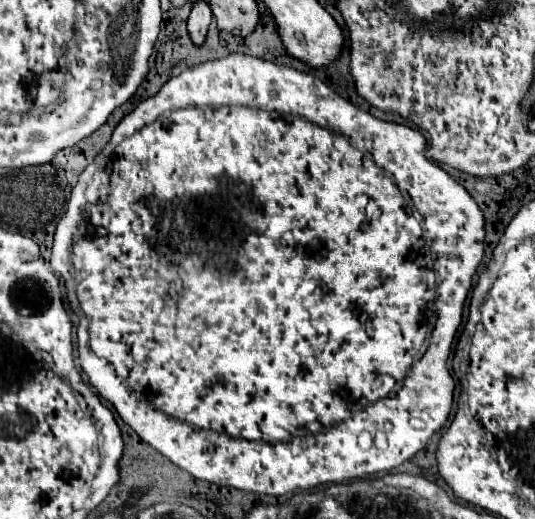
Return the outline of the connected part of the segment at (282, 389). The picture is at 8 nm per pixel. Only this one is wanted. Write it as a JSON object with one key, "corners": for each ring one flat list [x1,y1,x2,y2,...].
{"corners":[[230,54,218,60,208,60,204,64,198,64,170,78,158,90,158,94,142,100,116,126,112,138,106,145,106,155,99,154,80,174,77,184,72,189,67,210,54,232,50,266,62,278,69,304,78,316,78,360,84,374,90,378,90,382,100,392,100,396,118,410,122,420,146,444,150,444,154,450,158,450,162,456,172,460,178,468,186,470,194,478,212,482,218,486,238,488,238,490,268,494,268,496,284,496,298,490,312,490,322,484,340,484,340,482,350,482,358,478,368,478,378,472,388,472,404,464,406,460,414,458,422,448,426,448,428,440,446,424,452,408,454,380,450,376,446,360,450,356,454,336,462,322,462,310,464,310,466,296,472,288,472,278,484,258,484,238,486,238,484,216,476,200,472,200,466,188,460,186,434,160,426,158,426,150,428,150,426,138,422,136,420,130,398,124,398,122,380,120,372,116,370,112,360,110,352,102,338,96,314,74,300,72,292,66,274,64,258,56]]}

